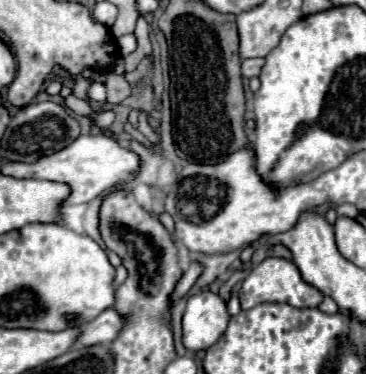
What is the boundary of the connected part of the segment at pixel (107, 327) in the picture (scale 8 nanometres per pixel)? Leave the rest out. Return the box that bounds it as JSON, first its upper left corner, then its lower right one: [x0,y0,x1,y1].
[78,308,126,346]

